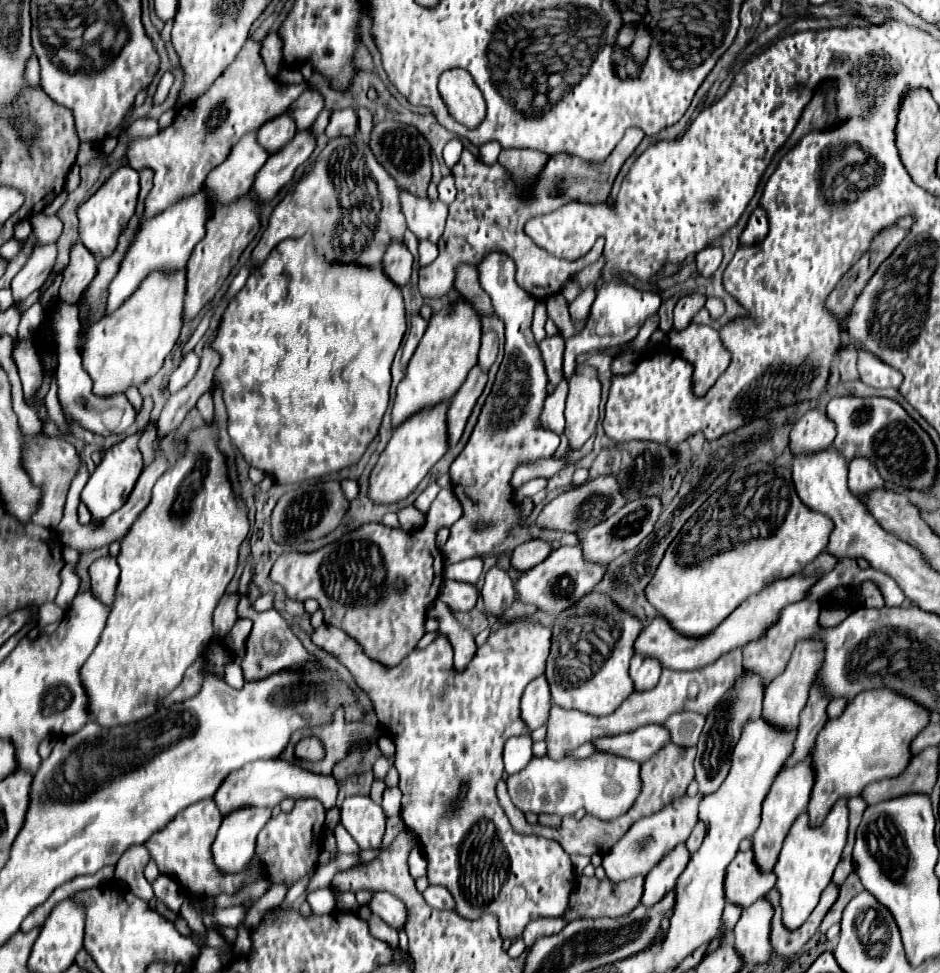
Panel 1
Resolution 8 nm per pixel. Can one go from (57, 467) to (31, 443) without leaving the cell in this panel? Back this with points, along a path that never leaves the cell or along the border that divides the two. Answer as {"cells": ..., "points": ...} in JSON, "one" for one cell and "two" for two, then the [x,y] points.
{"cells":"one","points":[[45,455]]}

